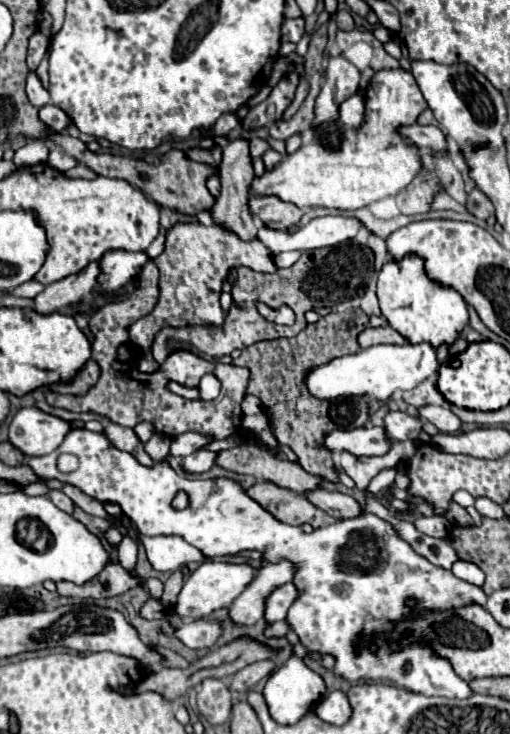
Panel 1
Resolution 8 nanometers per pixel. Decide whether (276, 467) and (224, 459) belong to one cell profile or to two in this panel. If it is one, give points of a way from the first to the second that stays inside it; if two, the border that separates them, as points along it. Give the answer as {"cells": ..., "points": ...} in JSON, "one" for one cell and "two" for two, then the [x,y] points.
{"cells":"one","points":[[251,469]]}

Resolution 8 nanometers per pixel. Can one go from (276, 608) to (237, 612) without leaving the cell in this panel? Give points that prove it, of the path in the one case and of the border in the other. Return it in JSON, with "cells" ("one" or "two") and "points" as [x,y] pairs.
{"cells":"two","points":[[264,617],[270,594],[280,588],[280,586],[292,582]]}

